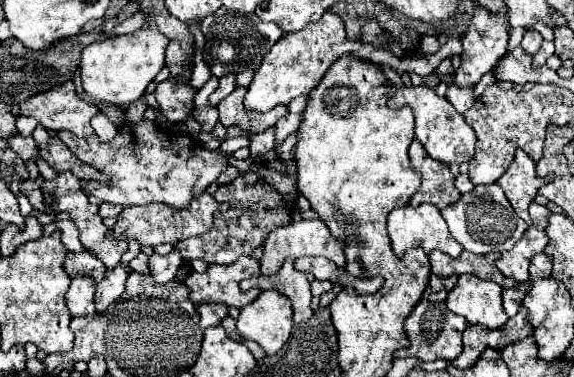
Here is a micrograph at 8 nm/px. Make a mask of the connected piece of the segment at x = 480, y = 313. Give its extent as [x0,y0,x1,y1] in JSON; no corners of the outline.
[446,274,508,330]

